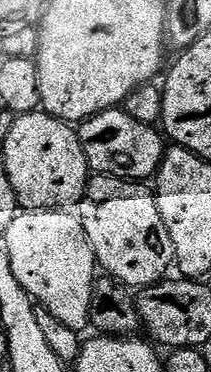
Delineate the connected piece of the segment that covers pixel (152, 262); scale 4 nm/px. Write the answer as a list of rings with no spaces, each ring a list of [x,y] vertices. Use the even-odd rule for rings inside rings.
[[[94,175],[87,180],[76,205],[84,235],[92,243],[97,268],[134,291],[157,285],[174,265],[172,238],[168,236],[168,227],[164,227],[164,219],[160,219],[158,198],[146,188],[136,181]]]

